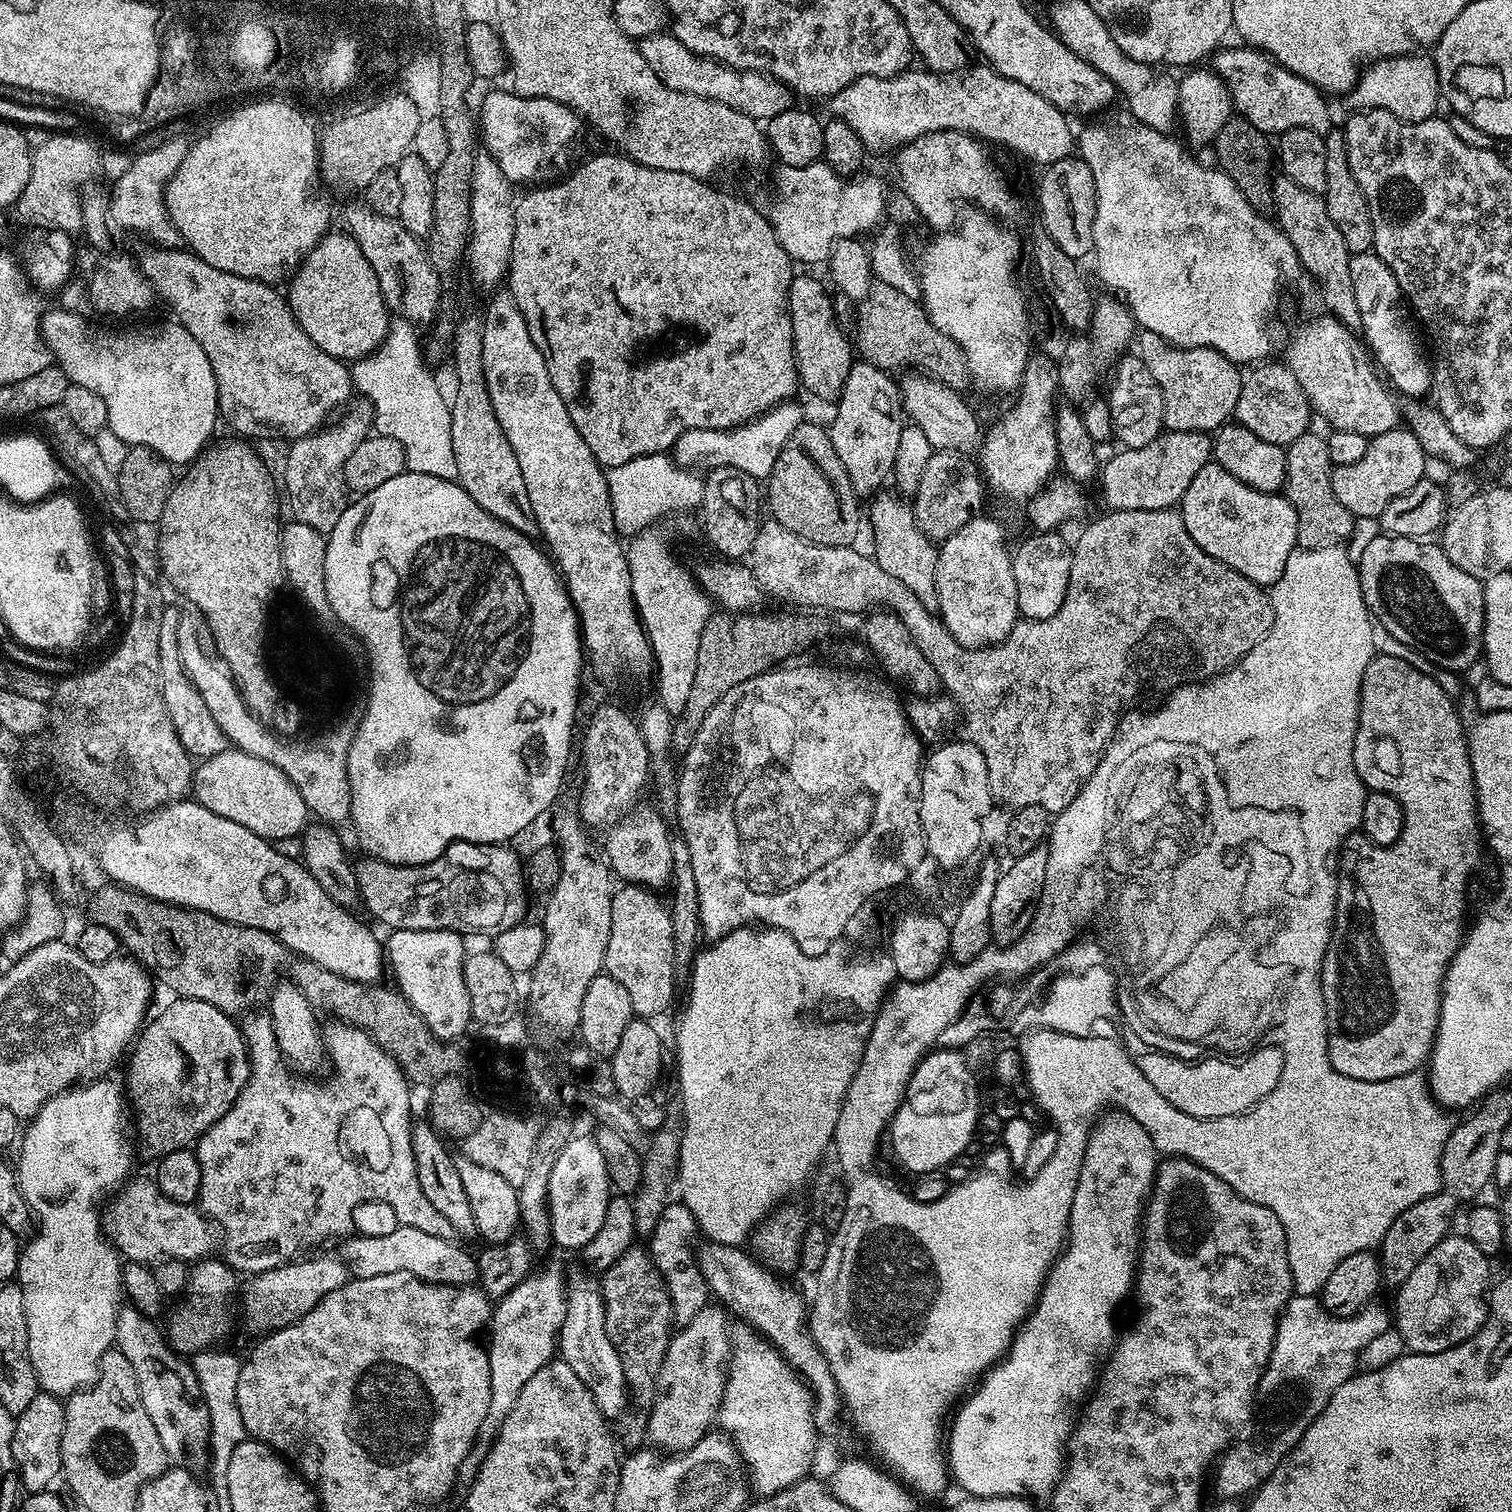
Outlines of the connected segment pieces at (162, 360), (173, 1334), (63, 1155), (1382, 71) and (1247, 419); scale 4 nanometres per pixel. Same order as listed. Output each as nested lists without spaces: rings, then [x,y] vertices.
[[[56,308],[43,313],[40,331],[44,345],[52,351],[53,361],[68,375],[69,381],[86,386],[86,390],[102,398],[111,432],[130,446],[154,450],[173,466],[187,466],[213,439],[212,431],[220,416],[218,382],[214,378],[214,366],[210,366],[210,358],[206,358],[206,350],[198,346],[194,334],[178,322],[171,323],[156,324],[153,328],[128,328],[121,336],[116,332],[92,333],[91,326],[78,313]]]
[[[205,1258],[191,1265],[188,1285],[184,1287],[182,1298],[177,1299],[175,1301],[177,1304],[168,1312],[168,1328],[166,1324],[168,1345],[185,1358],[204,1354],[211,1344],[218,1343],[227,1334],[228,1327],[232,1324],[228,1299],[236,1288],[237,1273],[223,1259],[220,1259],[221,1261],[216,1259]]]
[[[93,1079],[91,1082],[81,1083],[79,1086],[73,1086],[71,1088],[66,1088],[64,1091],[58,1093],[57,1096],[52,1096],[37,1110],[36,1115],[31,1117],[27,1121],[26,1127],[23,1129],[22,1135],[18,1140],[18,1149],[20,1148],[20,1157],[17,1158],[16,1164],[14,1163],[14,1171],[16,1173],[16,1181],[18,1182],[18,1186],[20,1187],[20,1193],[22,1194],[22,1198],[26,1200],[28,1203],[28,1211],[30,1213],[31,1219],[34,1221],[34,1231],[31,1233],[32,1241],[27,1245],[26,1243],[23,1245],[22,1251],[20,1253],[20,1260],[16,1264],[16,1276],[18,1277],[18,1283],[20,1285],[20,1289],[22,1290],[22,1298],[24,1299],[24,1305],[26,1306],[26,1338],[28,1339],[28,1361],[30,1362],[30,1366],[34,1368],[34,1374],[36,1375],[36,1383],[38,1385],[39,1391],[49,1392],[51,1396],[58,1396],[61,1398],[67,1398],[72,1395],[74,1392],[79,1392],[81,1388],[89,1388],[90,1385],[95,1382],[98,1378],[98,1374],[100,1373],[100,1359],[102,1358],[102,1354],[104,1352],[109,1351],[116,1343],[116,1316],[120,1313],[120,1309],[122,1307],[122,1287],[121,1284],[123,1282],[123,1267],[122,1267],[122,1257],[119,1252],[116,1250],[115,1244],[112,1243],[111,1240],[108,1239],[103,1227],[102,1227],[102,1201],[105,1199],[104,1191],[107,1188],[112,1188],[111,1190],[116,1190],[121,1187],[133,1175],[132,1172],[132,1144],[128,1141],[128,1128],[130,1132],[130,1124],[124,1121],[124,1108],[126,1112],[126,1096],[122,1091],[122,1084],[120,1084],[116,1080],[96,1080]]]
[[[1428,54],[1411,56],[1385,56],[1382,60],[1371,61],[1361,71],[1352,91],[1347,93],[1349,109],[1363,110],[1377,108],[1394,114],[1407,124],[1417,124],[1433,119],[1437,115],[1436,103],[1441,103],[1440,83],[1435,59]]]
[[[1283,362],[1272,363],[1261,363],[1249,371],[1252,373],[1244,376],[1234,420],[1235,423],[1246,426],[1246,430],[1254,430],[1262,442],[1287,446],[1309,431],[1311,424],[1308,423],[1314,420],[1314,413],[1302,386],[1298,386],[1298,378],[1294,378],[1288,365]]]

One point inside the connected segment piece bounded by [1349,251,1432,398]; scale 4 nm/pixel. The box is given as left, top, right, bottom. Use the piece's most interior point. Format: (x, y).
(1388, 335)

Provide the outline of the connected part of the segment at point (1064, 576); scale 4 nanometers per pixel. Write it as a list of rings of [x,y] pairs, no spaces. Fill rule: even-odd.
[[[1059,531],[1036,532],[1028,536],[1012,552],[1014,587],[1018,592],[1018,610],[1026,620],[1054,618],[1062,610],[1070,582],[1072,544],[1060,537]]]

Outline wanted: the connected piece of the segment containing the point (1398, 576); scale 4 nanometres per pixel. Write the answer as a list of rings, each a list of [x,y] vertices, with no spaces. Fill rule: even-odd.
[[[1381,534],[1358,561],[1362,598],[1372,619],[1439,669],[1464,674],[1481,659],[1483,583],[1458,570],[1439,543]]]

